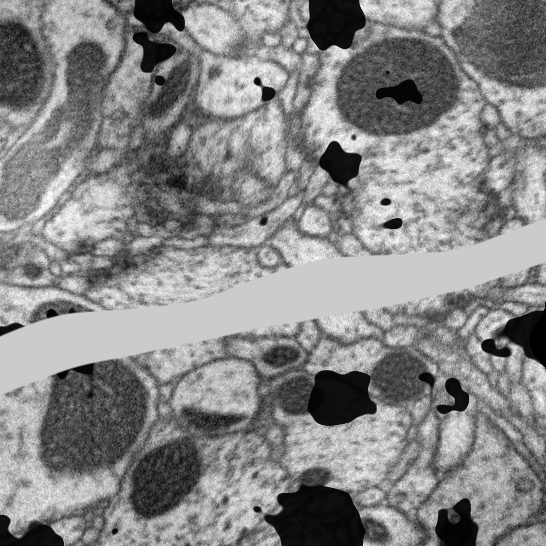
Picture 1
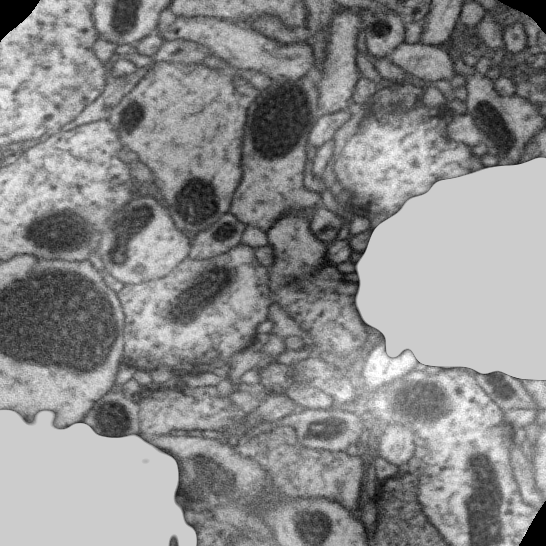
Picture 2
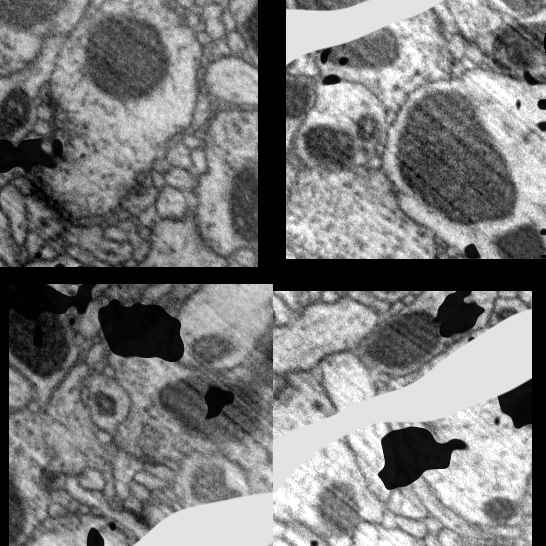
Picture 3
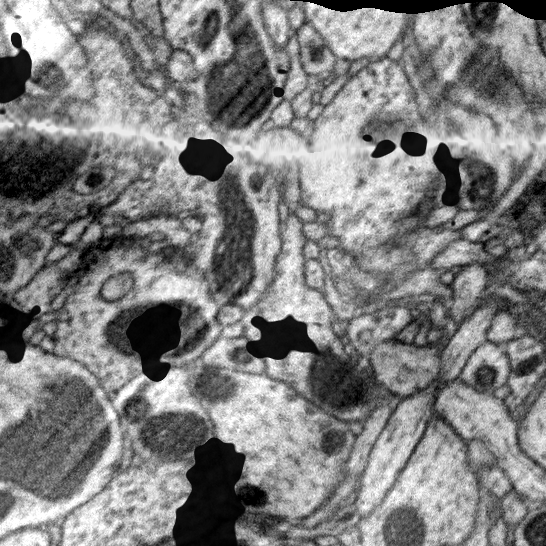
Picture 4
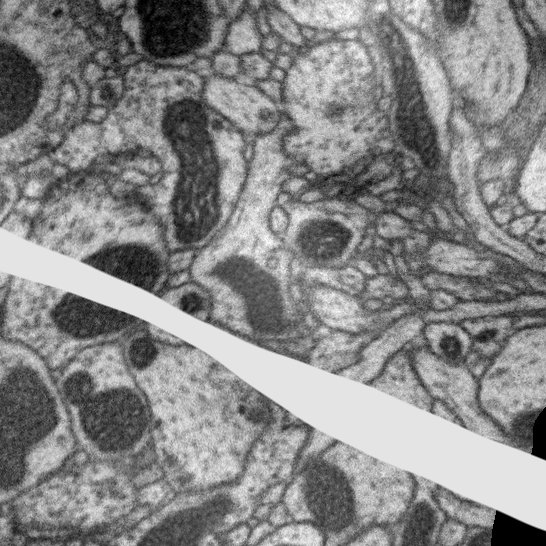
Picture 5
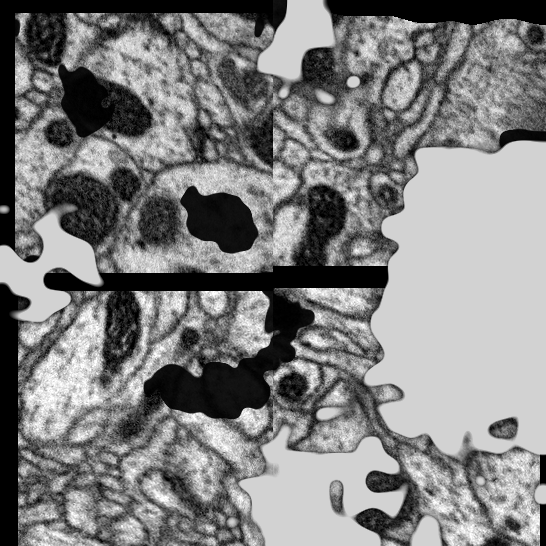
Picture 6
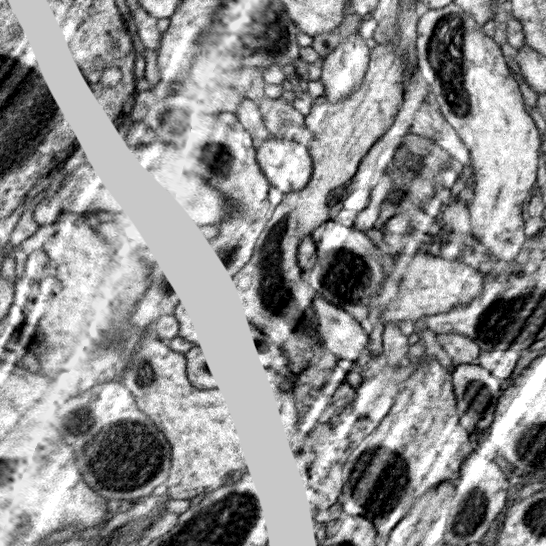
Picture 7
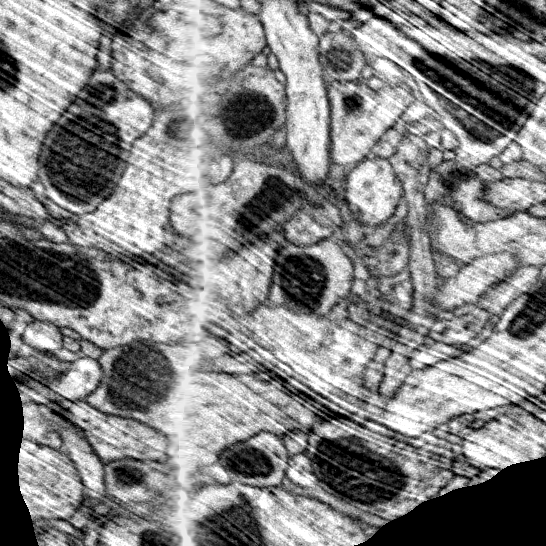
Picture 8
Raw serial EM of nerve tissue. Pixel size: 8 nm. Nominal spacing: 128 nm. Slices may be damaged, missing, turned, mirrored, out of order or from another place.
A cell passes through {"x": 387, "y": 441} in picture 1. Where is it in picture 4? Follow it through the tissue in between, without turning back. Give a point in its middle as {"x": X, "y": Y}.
{"x": 278, "y": 449}

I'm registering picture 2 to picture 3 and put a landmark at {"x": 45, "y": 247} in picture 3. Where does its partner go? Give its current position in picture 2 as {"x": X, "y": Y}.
{"x": 364, "y": 96}

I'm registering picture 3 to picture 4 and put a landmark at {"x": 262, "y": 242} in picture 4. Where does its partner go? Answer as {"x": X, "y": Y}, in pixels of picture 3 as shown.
{"x": 228, "y": 184}

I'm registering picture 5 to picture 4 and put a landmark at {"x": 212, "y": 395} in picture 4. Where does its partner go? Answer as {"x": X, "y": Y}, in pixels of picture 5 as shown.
{"x": 152, "y": 366}

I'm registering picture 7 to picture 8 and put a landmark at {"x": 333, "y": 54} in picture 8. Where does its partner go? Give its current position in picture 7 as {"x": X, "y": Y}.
{"x": 169, "y": 134}

